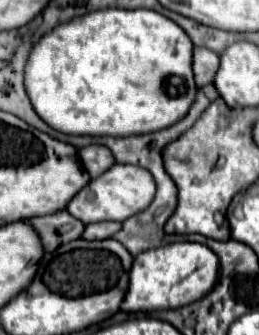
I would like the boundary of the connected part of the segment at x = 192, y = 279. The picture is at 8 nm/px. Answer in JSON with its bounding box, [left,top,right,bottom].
[122,242,220,312]

